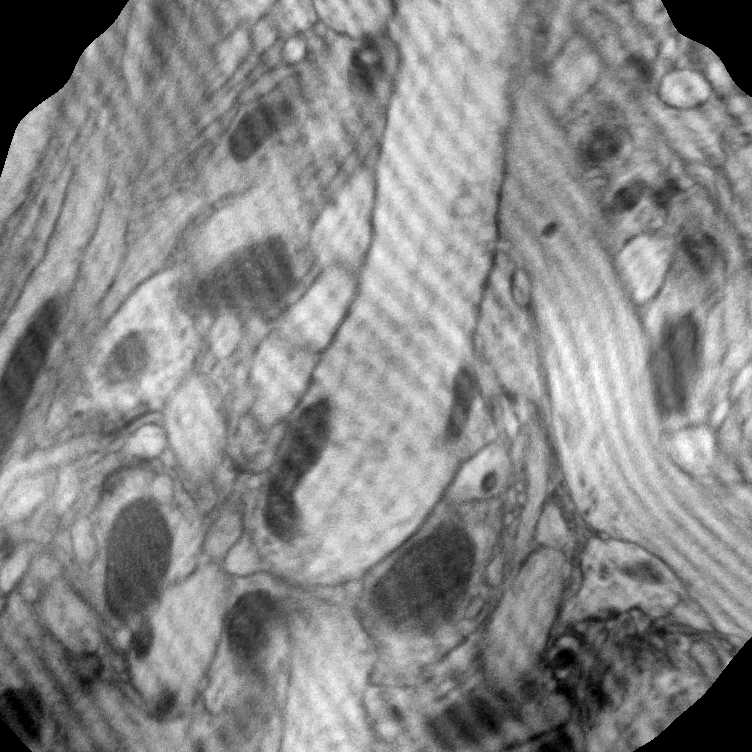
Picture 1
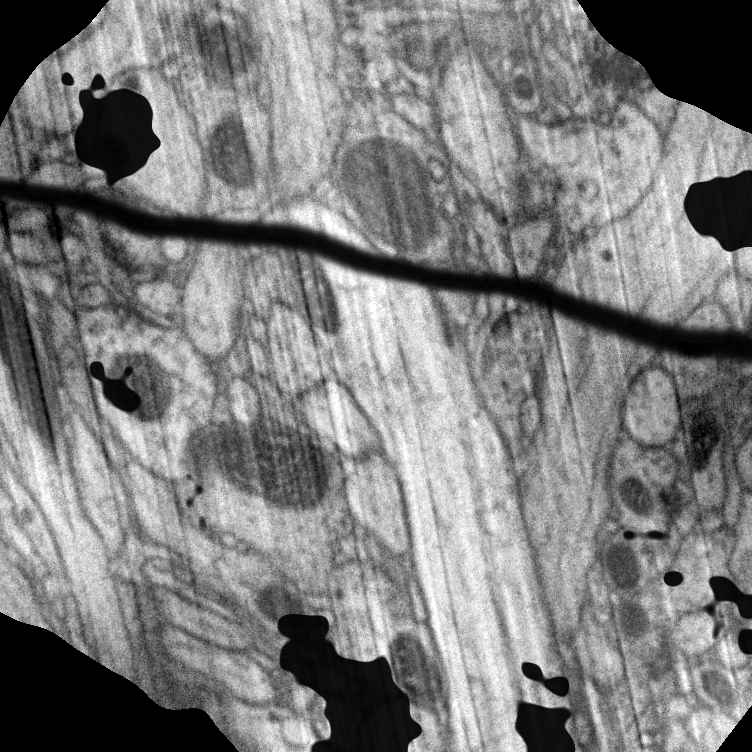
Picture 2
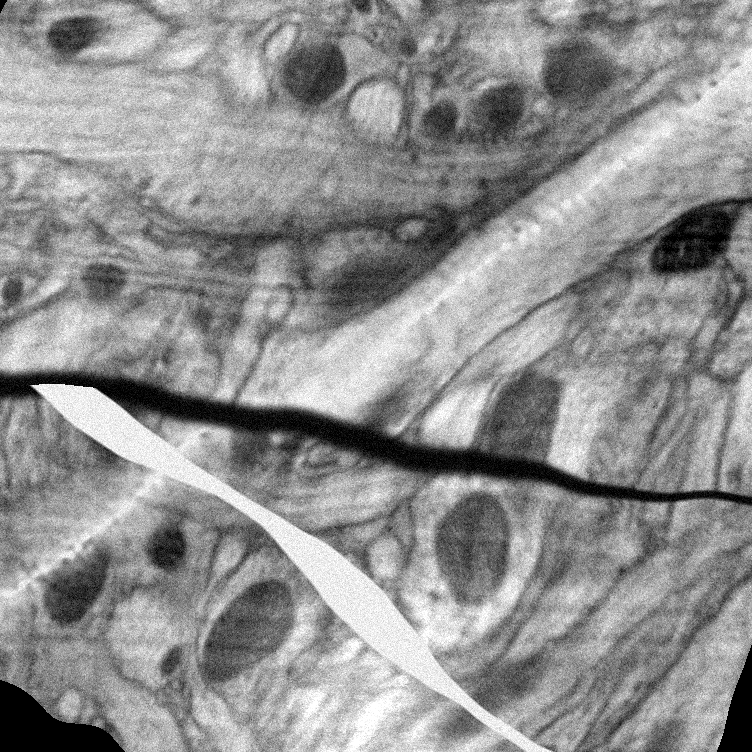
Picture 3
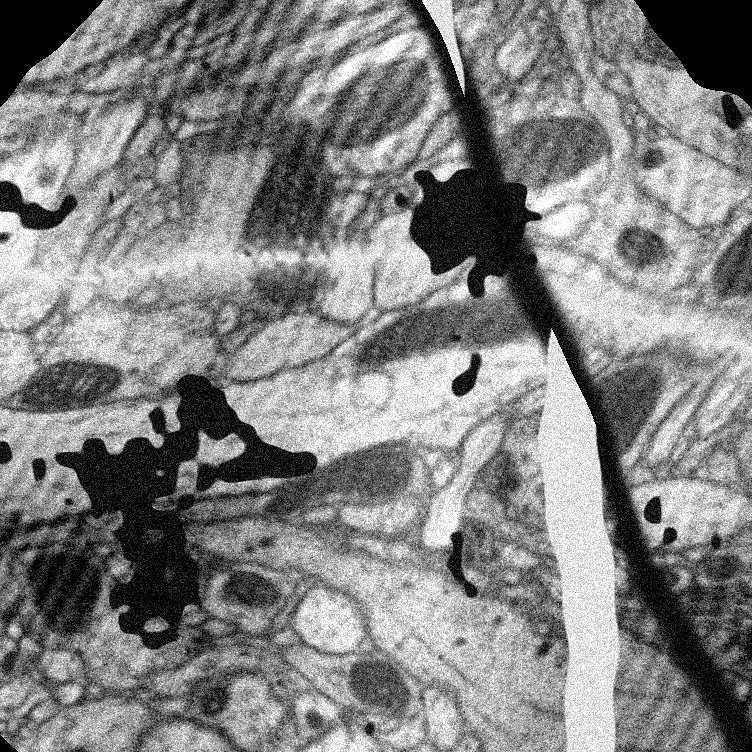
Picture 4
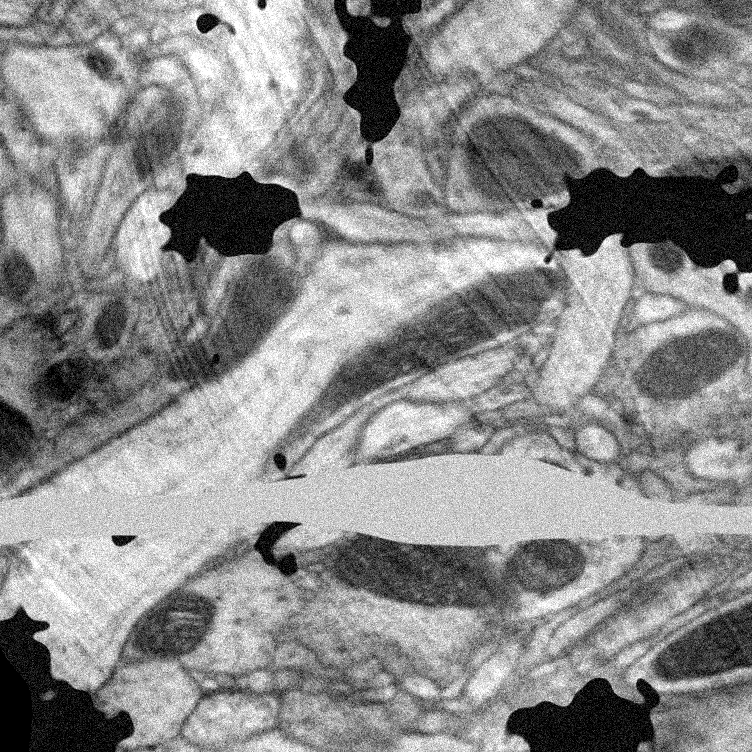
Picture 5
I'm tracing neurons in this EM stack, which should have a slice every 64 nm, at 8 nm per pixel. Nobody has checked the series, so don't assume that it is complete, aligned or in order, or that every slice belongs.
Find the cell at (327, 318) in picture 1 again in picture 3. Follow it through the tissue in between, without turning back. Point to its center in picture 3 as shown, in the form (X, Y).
(455, 415)

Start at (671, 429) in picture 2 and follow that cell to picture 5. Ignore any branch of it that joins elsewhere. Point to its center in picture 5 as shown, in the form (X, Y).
(149, 237)

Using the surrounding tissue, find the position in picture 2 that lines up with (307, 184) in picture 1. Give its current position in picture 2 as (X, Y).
(343, 552)

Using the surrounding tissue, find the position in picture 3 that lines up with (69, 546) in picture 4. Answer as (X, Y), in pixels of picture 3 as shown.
(592, 107)

